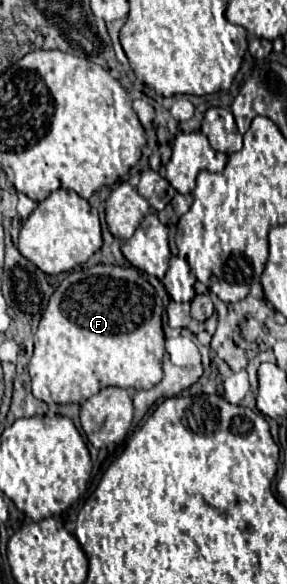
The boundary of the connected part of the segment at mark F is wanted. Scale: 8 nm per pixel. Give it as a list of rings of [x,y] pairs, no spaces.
[[[97,264],[87,270],[75,270],[53,292],[47,310],[41,316],[39,330],[35,334],[35,352],[29,360],[29,376],[33,396],[47,404],[71,404],[85,402],[103,388],[135,388],[147,390],[161,382],[161,360],[165,354],[165,336],[161,328],[163,302],[155,288],[147,282],[137,268]]]

